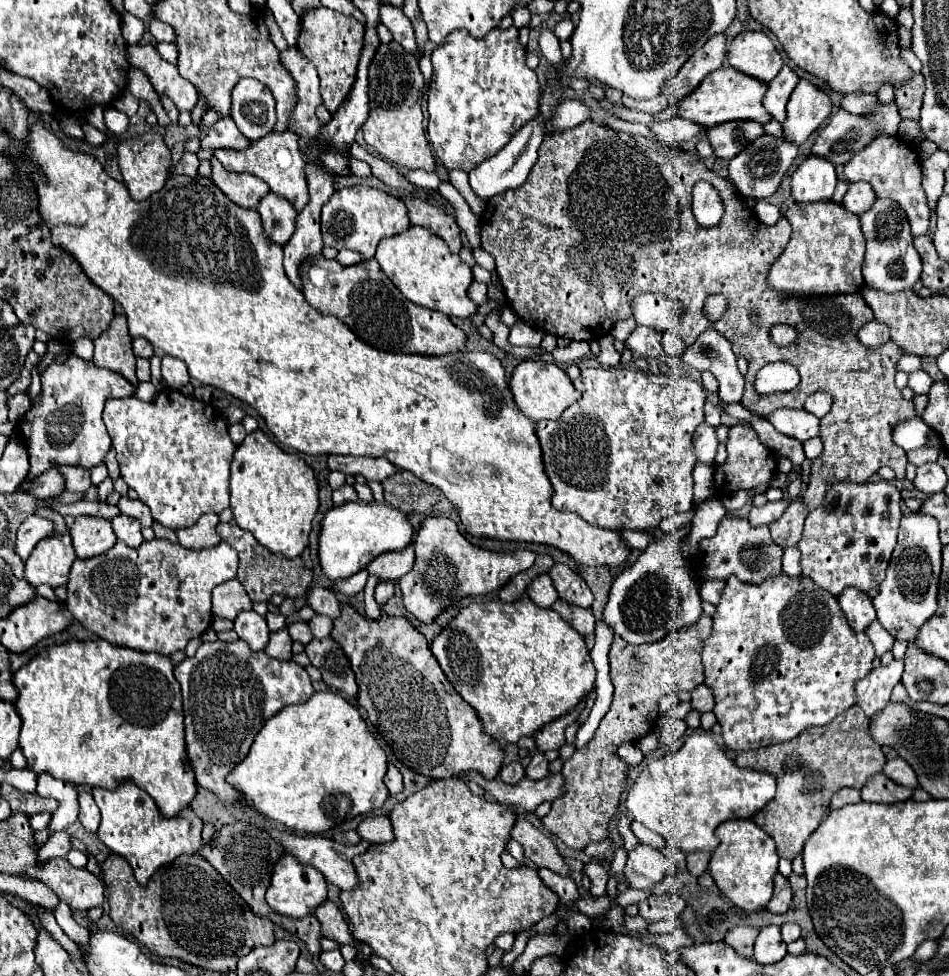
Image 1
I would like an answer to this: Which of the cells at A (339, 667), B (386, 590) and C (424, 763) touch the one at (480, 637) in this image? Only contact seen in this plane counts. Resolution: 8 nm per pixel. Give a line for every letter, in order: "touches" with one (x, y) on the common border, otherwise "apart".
A: apart
B: apart
C: touches (461, 697)

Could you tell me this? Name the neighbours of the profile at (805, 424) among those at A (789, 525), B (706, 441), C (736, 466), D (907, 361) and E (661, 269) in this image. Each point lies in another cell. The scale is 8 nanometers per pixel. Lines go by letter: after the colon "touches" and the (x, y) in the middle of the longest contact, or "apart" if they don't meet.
A: apart
B: apart
C: apart
D: apart
E: touches (785, 407)

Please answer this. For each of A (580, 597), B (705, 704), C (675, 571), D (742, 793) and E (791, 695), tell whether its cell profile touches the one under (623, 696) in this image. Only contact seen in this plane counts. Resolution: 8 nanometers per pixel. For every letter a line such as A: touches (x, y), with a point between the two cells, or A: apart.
A: apart
B: touches (696, 686)
C: touches (659, 639)
D: touches (622, 791)
E: touches (702, 649)

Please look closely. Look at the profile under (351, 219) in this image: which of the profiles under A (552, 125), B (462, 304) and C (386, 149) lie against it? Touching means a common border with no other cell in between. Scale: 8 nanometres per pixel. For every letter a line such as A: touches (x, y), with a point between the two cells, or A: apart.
A: apart
B: touches (389, 237)
C: apart

